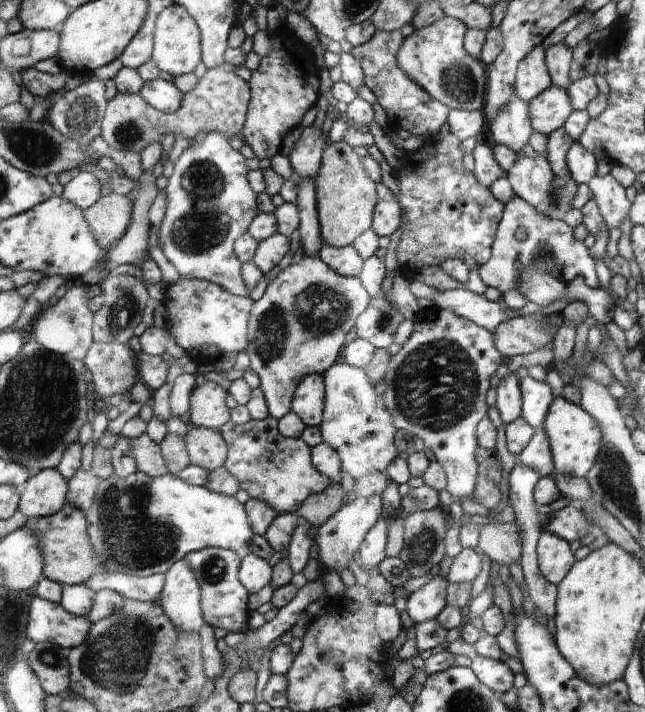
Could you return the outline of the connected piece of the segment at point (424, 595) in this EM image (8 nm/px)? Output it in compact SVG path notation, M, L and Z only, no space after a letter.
M435 574L434 580L430 580L421 588L418 588L407 597L407 612L414 623L426 622L436 619L438 614L447 605L447 577Z

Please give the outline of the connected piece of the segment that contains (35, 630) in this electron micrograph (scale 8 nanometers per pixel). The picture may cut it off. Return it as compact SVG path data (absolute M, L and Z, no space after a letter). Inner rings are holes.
M38 596L32 604L28 634L35 643L53 642L74 649L88 640L94 624L89 616L72 614L62 603Z

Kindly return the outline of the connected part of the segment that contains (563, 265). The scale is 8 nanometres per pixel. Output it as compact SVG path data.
M514 196L510 202L505 203L504 216L493 245L492 260L480 266L480 278L487 287L496 287L503 295L508 290L518 288L522 274L530 266L547 271L565 285L576 278L582 278L582 282L590 288L601 287L596 262L590 255L590 249L582 241L576 240L573 227L558 218L546 218L546 215L535 206L530 206L525 199Z

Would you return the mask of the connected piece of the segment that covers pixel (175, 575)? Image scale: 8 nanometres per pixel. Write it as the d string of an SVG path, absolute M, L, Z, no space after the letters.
M188 557L176 562L167 572L167 588L161 602L180 630L201 633L205 625L201 589Z

